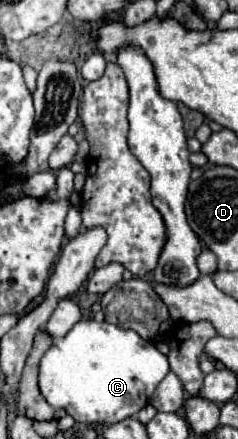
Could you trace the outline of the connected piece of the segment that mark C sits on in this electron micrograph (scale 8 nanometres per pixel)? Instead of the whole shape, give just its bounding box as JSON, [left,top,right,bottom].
[38,319,168,423]

